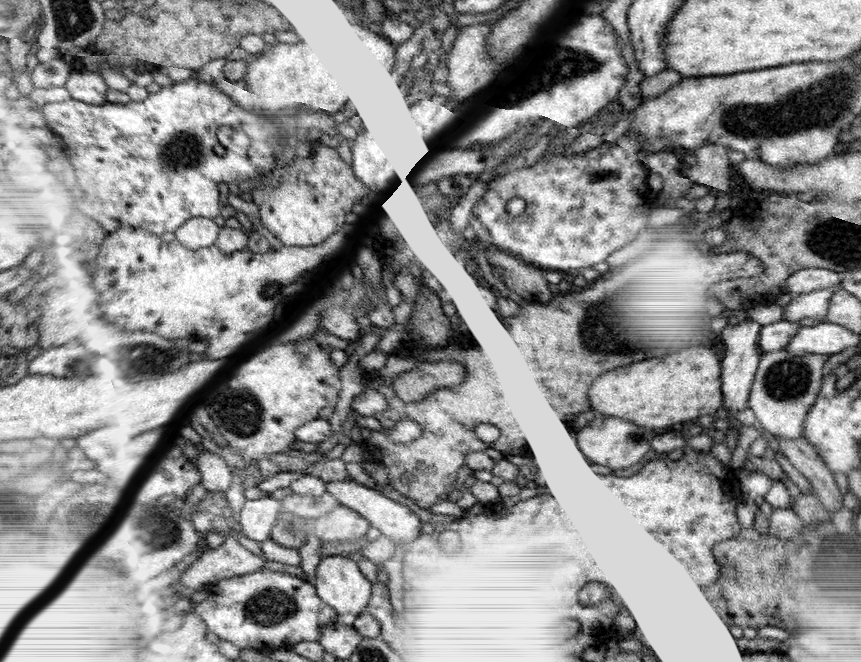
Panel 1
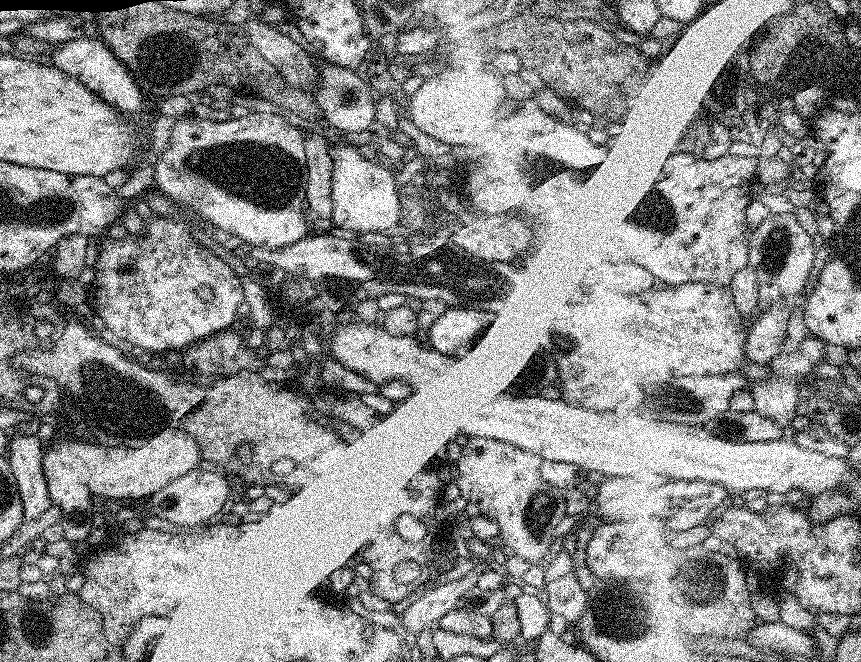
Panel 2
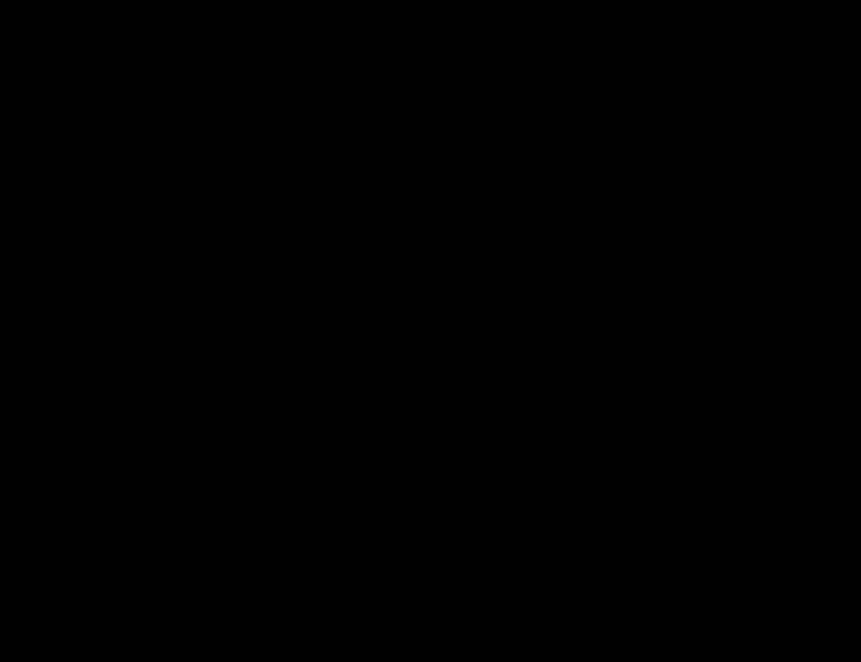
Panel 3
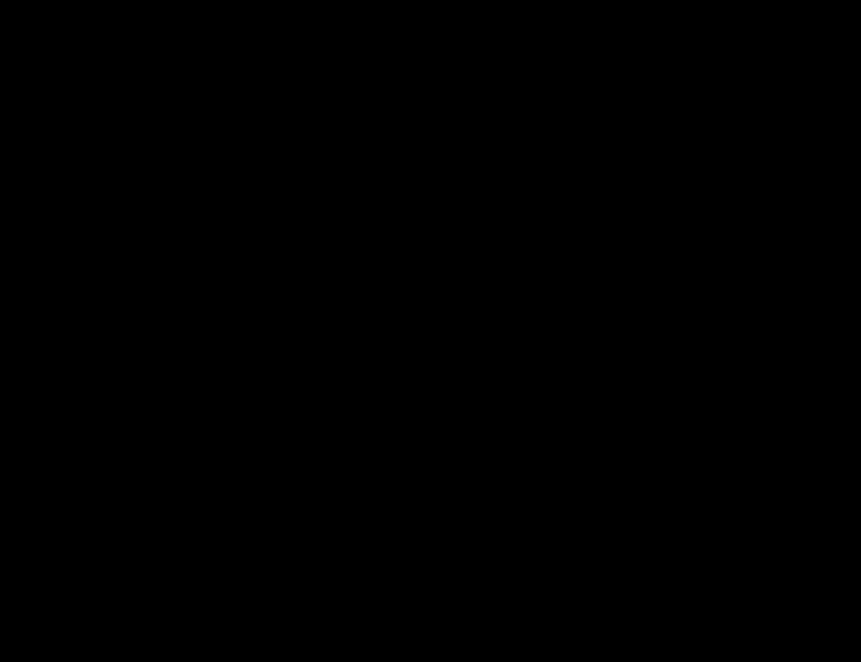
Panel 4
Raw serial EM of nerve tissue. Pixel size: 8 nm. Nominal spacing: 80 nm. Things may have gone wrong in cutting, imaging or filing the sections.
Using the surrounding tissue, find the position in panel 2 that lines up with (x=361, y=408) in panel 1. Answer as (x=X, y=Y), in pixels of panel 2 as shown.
(x=438, y=501)

